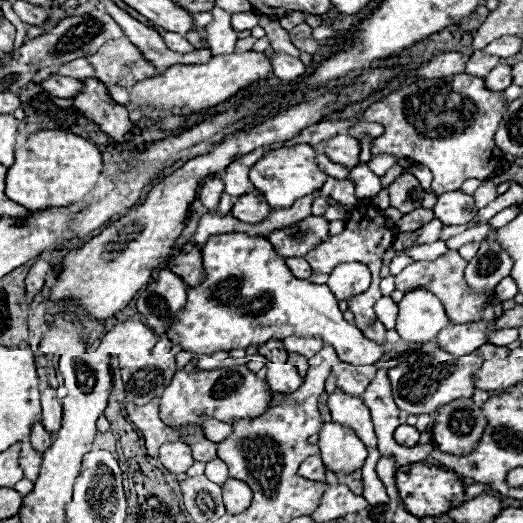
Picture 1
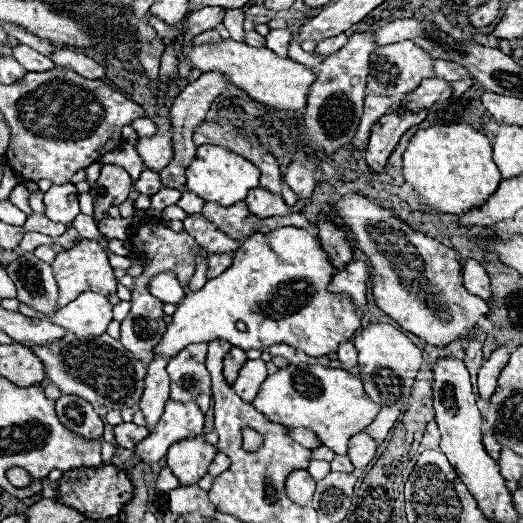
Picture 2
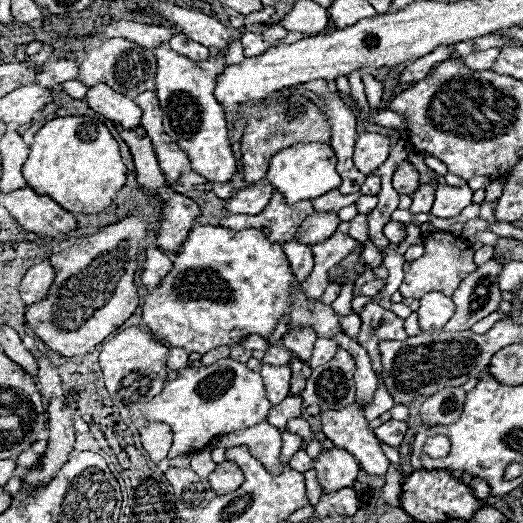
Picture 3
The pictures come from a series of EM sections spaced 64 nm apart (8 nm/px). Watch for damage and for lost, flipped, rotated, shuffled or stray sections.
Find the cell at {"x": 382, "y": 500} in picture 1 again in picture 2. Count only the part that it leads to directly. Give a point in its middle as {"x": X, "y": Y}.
{"x": 165, "y": 482}

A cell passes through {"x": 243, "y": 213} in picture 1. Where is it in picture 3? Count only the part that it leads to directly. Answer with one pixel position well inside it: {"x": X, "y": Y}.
{"x": 252, "y": 200}

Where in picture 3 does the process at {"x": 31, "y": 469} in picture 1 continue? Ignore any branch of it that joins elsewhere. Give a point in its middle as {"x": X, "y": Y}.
{"x": 0, "y": 473}

